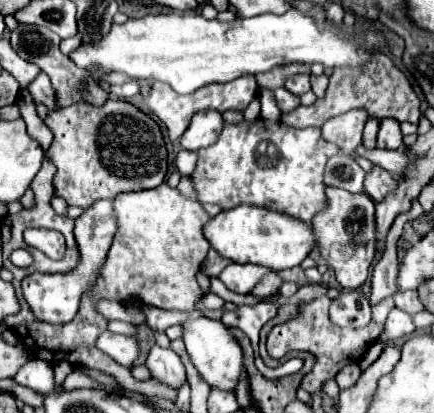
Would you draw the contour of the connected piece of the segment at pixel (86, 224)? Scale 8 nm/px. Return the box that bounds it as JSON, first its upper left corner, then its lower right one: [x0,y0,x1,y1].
[22,200,117,322]

